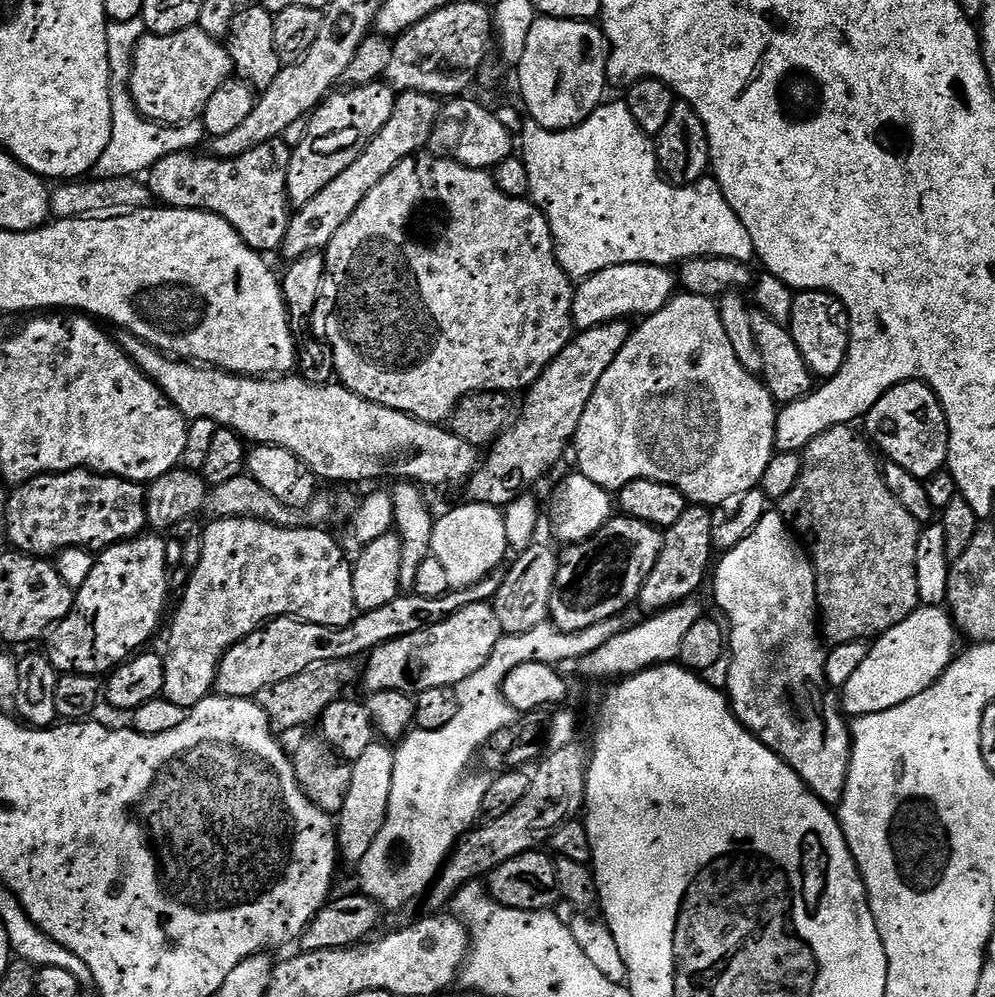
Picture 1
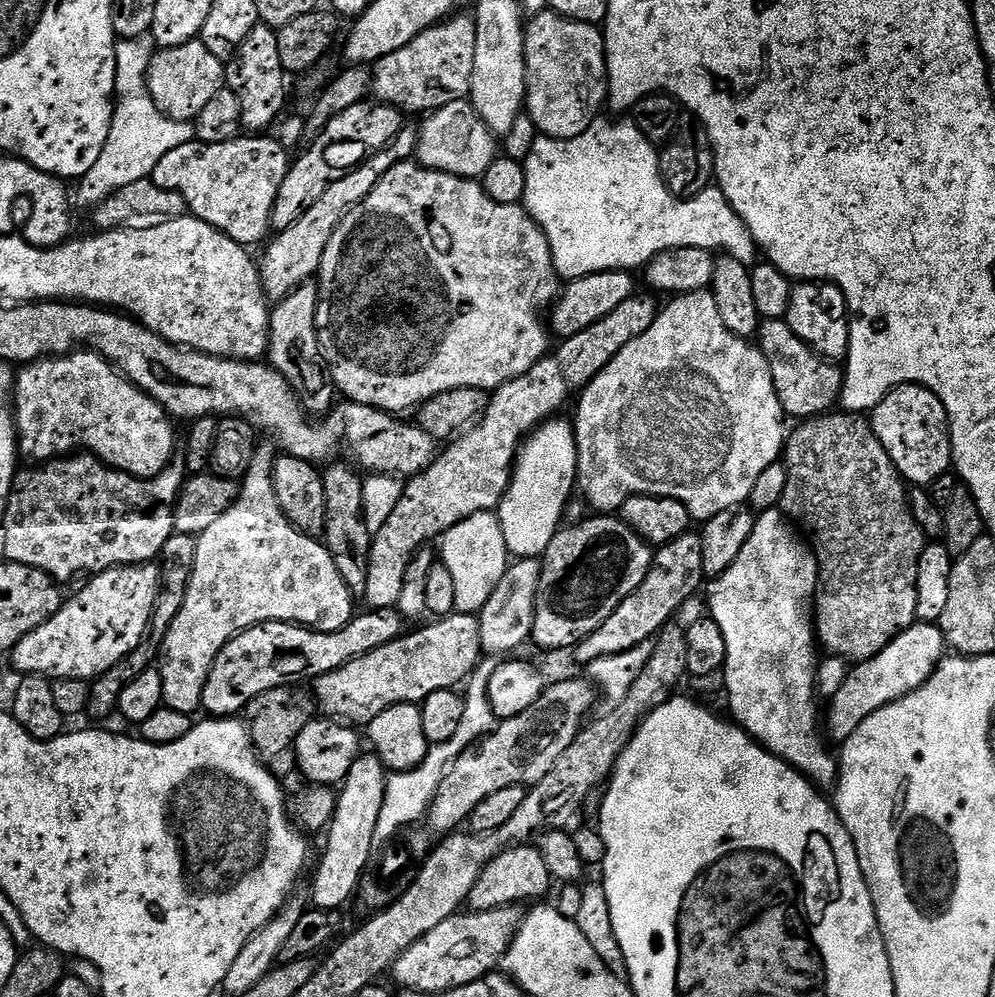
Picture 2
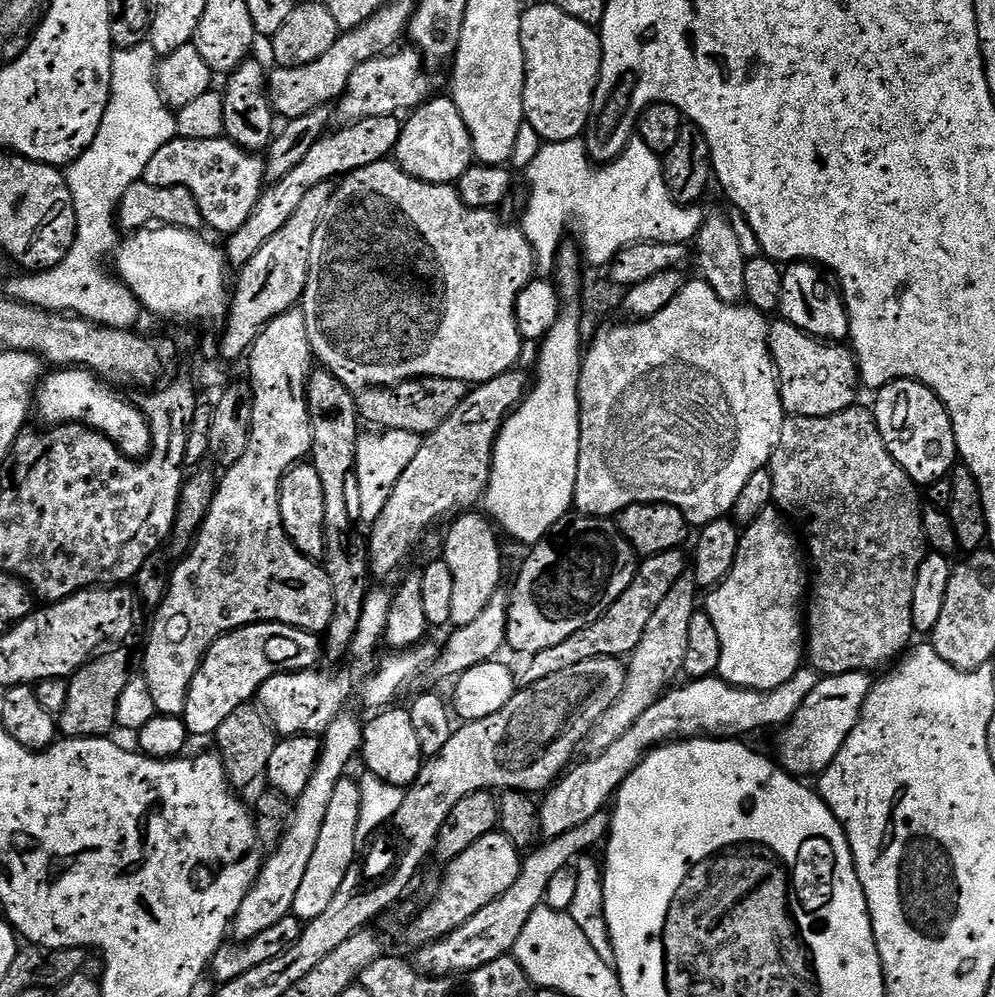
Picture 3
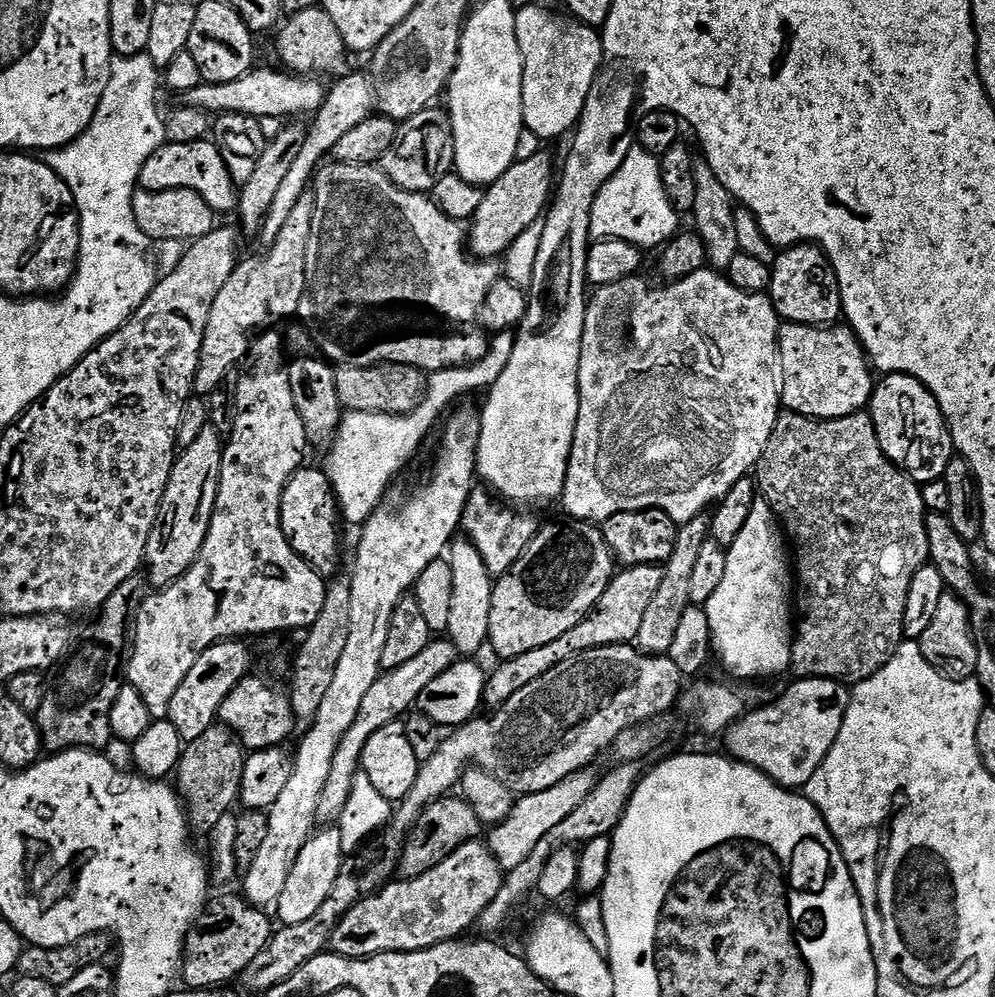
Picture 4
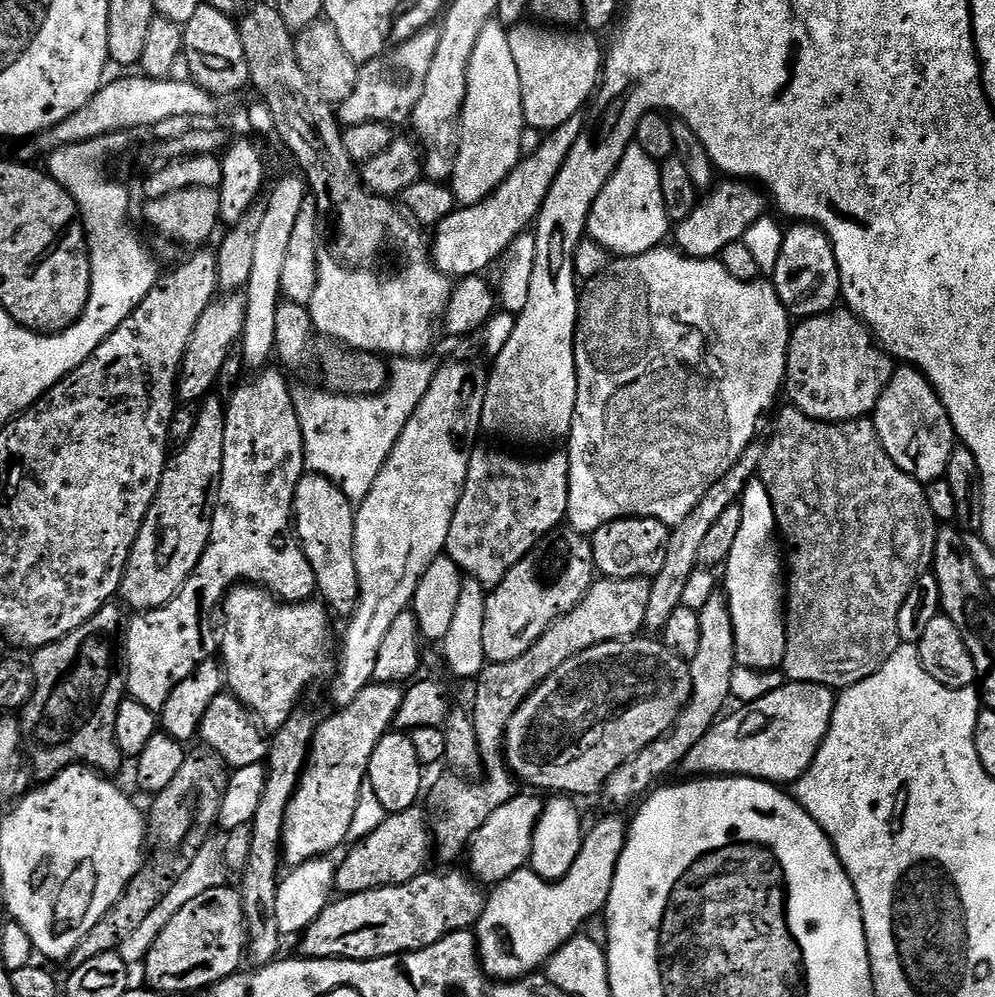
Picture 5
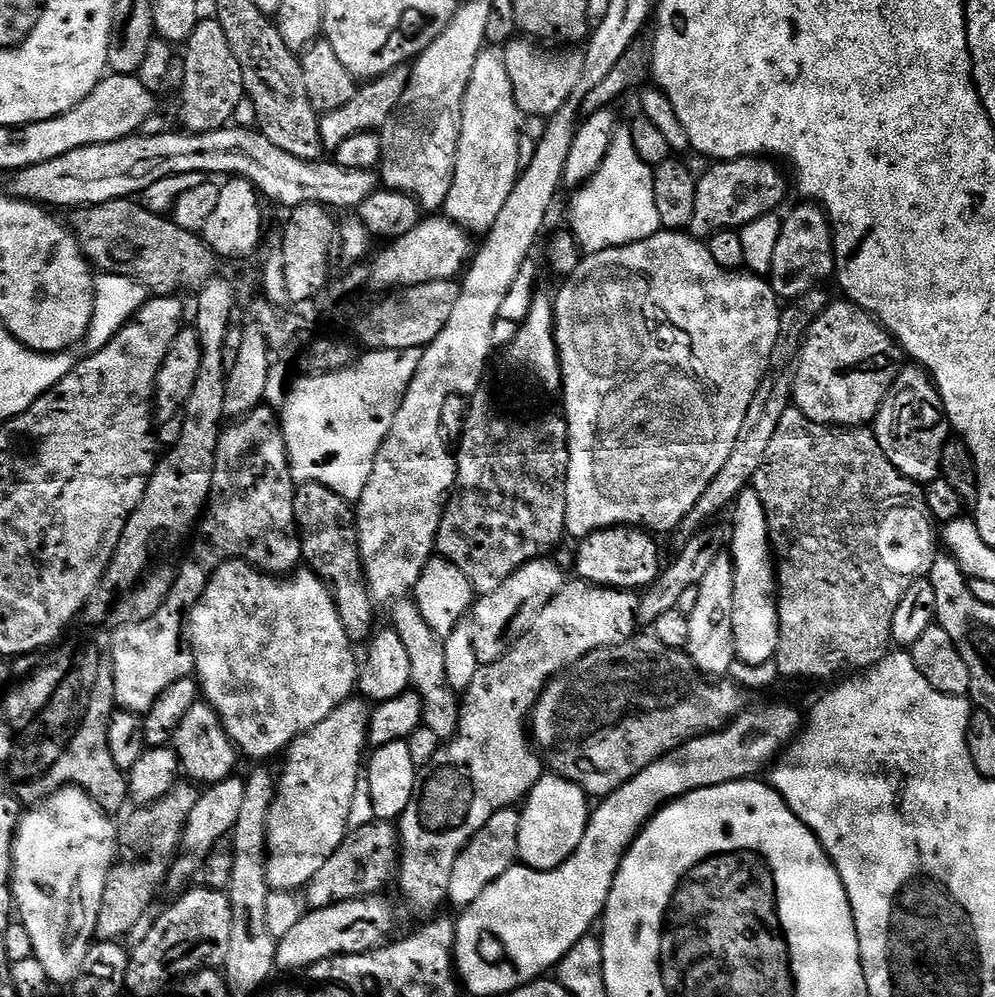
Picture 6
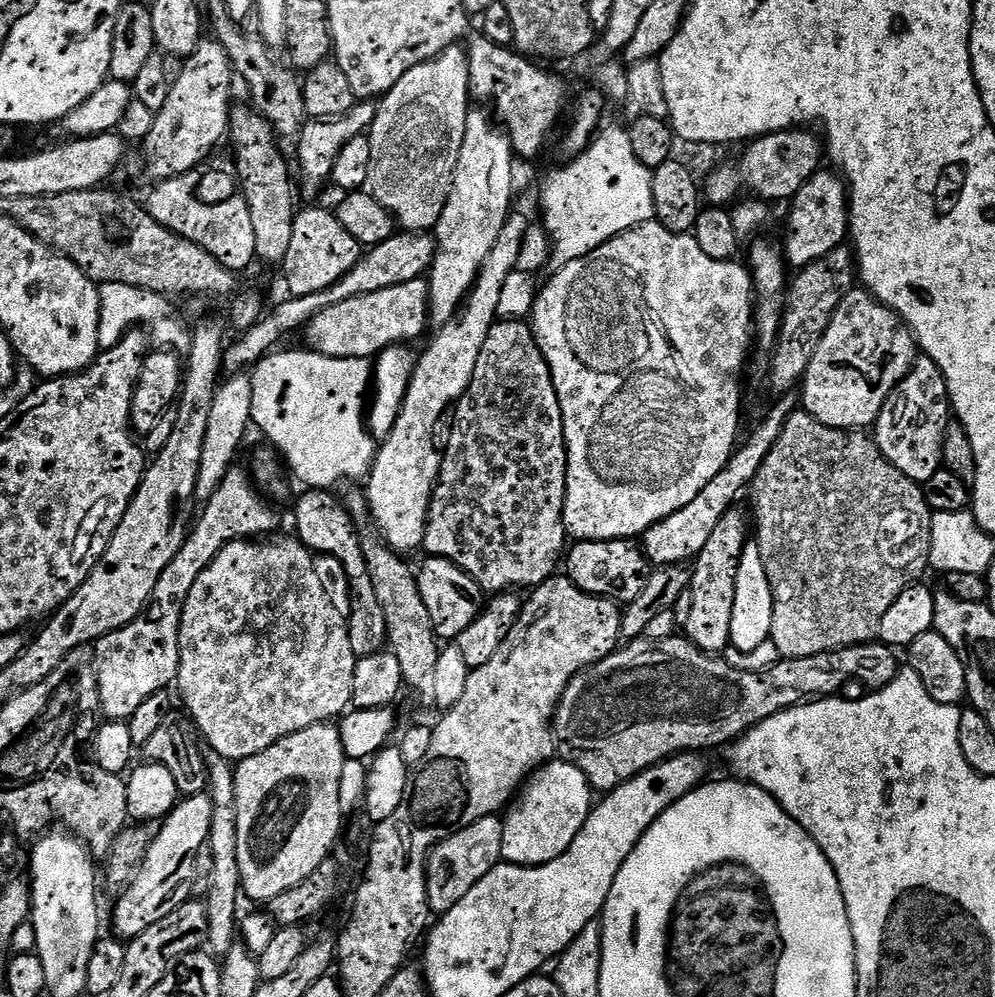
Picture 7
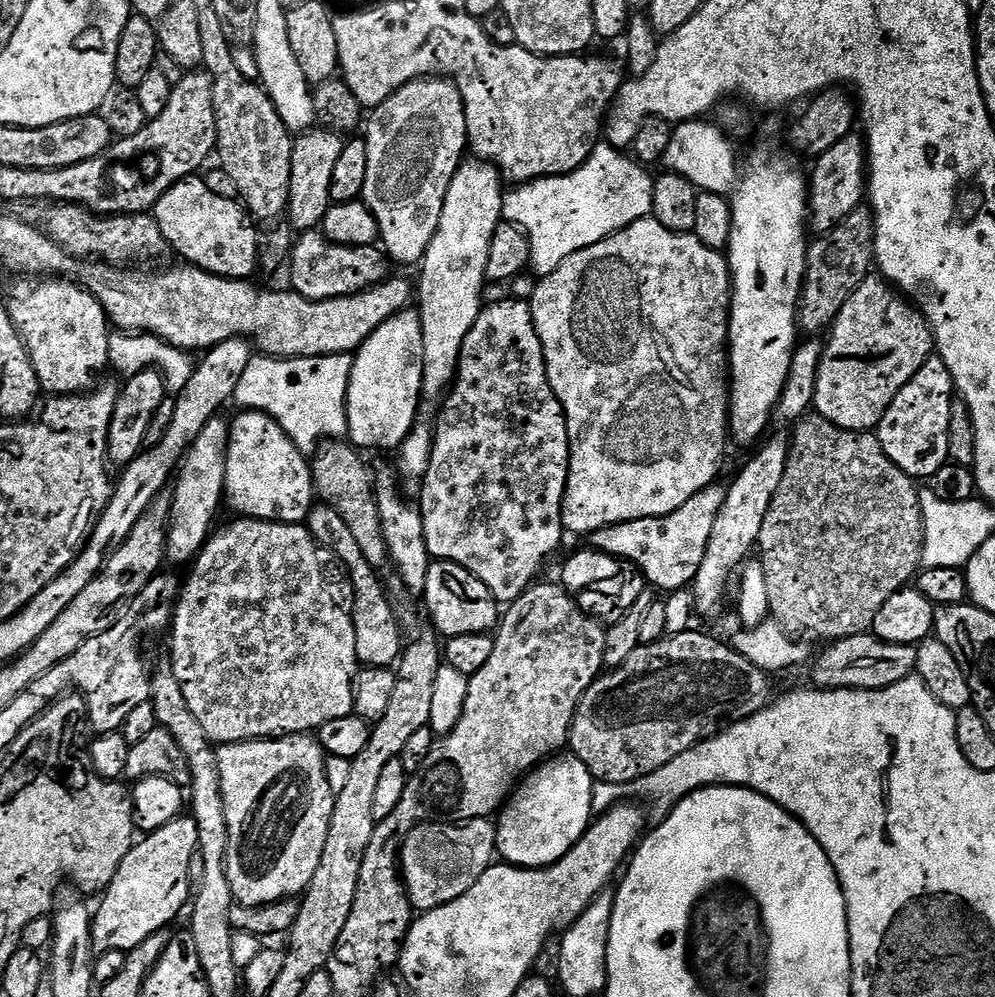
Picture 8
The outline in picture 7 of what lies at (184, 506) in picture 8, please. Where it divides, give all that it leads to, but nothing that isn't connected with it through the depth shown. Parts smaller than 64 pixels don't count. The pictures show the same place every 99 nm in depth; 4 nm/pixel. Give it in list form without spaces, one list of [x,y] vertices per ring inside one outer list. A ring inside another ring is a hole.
[[[232,374],[216,390],[216,397],[210,406],[210,422],[206,425],[206,443],[202,446],[202,466],[198,468],[197,501],[206,502],[222,486],[222,478],[237,463],[236,455],[244,444],[244,435],[253,427],[252,407],[254,390],[252,377],[248,374]]]

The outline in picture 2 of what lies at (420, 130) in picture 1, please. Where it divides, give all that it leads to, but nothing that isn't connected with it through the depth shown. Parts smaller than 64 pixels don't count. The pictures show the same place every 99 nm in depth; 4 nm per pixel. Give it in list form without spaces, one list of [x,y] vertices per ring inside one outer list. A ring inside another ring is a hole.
[[[415,127],[402,128],[388,147],[369,156],[363,164],[357,165],[352,171],[332,181],[327,190],[300,216],[294,226],[277,233],[271,239],[267,245],[269,248],[266,252],[266,260],[264,264],[262,262],[260,268],[260,280],[263,282],[265,295],[271,301],[283,300],[289,293],[319,273],[322,254],[325,253],[325,248],[329,245],[334,230],[341,223],[345,214],[355,205],[360,204],[393,166],[405,163],[415,155],[418,136],[419,133]]]

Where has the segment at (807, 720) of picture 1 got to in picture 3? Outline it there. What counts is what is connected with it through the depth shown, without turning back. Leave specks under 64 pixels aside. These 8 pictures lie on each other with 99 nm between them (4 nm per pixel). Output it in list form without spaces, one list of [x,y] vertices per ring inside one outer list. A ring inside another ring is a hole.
[[[768,507],[762,514],[758,514],[753,524],[743,529],[736,560],[728,576],[707,593],[706,605],[708,617],[714,622],[714,630],[718,630],[718,642],[722,646],[718,675],[732,687],[769,692],[782,686],[782,682],[790,682],[790,678],[794,678],[794,674],[802,666],[806,656],[806,624],[802,619],[802,605],[806,600],[804,564],[806,568],[801,541],[779,508]]]

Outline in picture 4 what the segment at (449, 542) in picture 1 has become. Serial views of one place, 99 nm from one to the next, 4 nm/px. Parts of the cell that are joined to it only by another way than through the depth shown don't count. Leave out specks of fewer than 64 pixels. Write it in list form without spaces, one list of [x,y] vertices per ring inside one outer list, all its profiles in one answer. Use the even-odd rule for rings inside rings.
[[[467,538],[453,539],[446,559],[450,570],[454,570],[454,599],[450,602],[450,626],[446,636],[461,657],[472,658],[477,655],[475,652],[480,647],[488,644],[494,578],[486,570],[482,554],[478,554],[476,547]]]

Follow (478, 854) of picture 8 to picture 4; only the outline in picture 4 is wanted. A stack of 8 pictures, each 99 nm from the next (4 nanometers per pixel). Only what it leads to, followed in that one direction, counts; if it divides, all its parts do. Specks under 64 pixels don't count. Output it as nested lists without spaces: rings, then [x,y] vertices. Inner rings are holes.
[[[592,770],[576,772],[570,778],[558,782],[558,786],[550,786],[550,790],[529,792],[517,799],[511,814],[501,824],[495,825],[489,831],[492,833],[486,836],[488,848],[501,868],[511,870],[522,866],[522,862],[530,858],[534,846],[538,846],[538,842],[542,842],[542,838],[546,838],[546,834],[558,826],[558,822],[563,822],[567,816],[574,814],[574,810],[578,810],[578,806],[582,806],[582,802],[586,802],[598,781],[594,773]]]

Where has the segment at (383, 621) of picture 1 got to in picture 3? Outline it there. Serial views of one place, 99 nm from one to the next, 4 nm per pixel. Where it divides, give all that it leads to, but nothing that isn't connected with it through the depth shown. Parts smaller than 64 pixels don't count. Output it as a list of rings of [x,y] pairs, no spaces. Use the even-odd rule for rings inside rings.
[[[248,624],[244,628],[235,628],[228,632],[204,655],[204,661],[194,674],[190,682],[190,690],[186,698],[183,721],[193,737],[211,737],[234,714],[234,710],[245,707],[248,700],[259,693],[260,687],[270,678],[274,678],[283,672],[307,672],[317,667],[316,663],[322,660],[322,640],[315,632],[307,632],[301,628],[295,628],[289,624]]]

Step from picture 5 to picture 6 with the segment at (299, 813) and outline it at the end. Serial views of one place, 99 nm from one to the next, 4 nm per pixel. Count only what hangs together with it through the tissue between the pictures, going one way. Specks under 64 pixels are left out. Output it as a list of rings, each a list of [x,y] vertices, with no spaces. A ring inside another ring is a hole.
[[[363,699],[347,700],[330,718],[318,722],[318,726],[288,745],[266,826],[269,889],[277,892],[303,889],[348,835],[350,808],[366,760],[369,715],[369,705]]]

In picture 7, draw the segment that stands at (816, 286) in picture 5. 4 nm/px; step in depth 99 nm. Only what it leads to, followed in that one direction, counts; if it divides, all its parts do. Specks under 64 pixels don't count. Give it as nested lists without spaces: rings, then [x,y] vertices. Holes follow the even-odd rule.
[[[835,171],[832,172],[814,173],[810,182],[791,198],[792,209],[788,212],[788,233],[782,243],[782,255],[791,267],[793,264],[793,269],[799,270],[810,266],[810,262],[818,262],[818,258],[826,258],[830,250],[841,247],[849,239],[848,186]]]

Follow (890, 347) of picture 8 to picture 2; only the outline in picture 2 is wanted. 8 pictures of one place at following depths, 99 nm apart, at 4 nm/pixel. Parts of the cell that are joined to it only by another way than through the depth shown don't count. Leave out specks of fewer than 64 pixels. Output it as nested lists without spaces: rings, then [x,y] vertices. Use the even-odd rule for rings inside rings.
[[[765,319],[758,331],[758,344],[768,365],[785,413],[789,417],[815,418],[837,407],[844,388],[844,372],[835,363],[821,358],[806,341],[798,338],[787,319]]]

